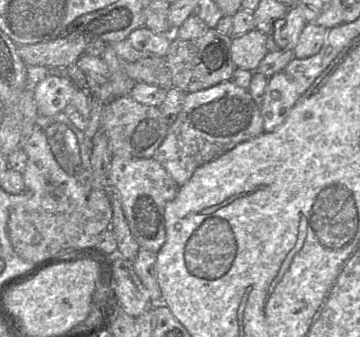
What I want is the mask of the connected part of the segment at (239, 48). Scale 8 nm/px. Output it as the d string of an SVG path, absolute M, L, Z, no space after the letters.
M253 29L231 38L231 57L237 68L255 72L268 53L267 35Z

